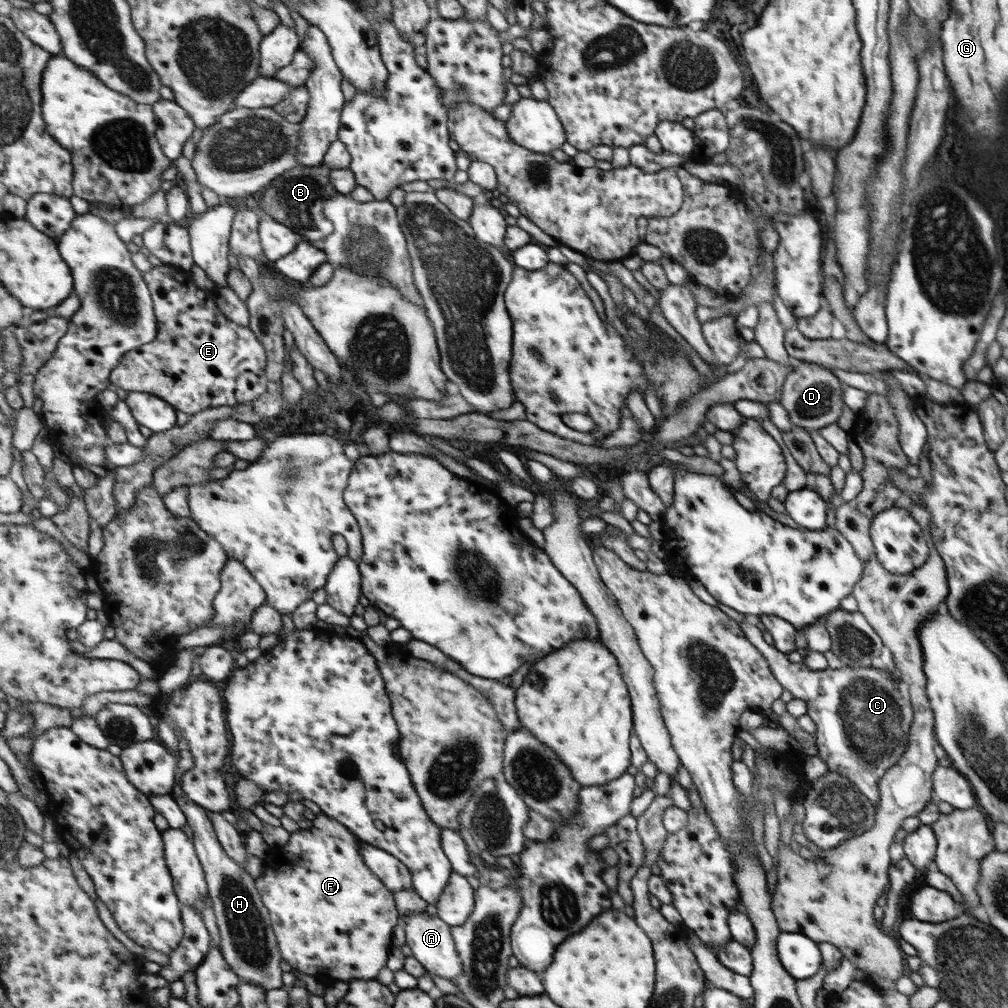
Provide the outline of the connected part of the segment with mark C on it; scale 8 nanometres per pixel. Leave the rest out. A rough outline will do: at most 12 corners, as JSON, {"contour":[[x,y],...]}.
{"contour":[[744,636],[805,702],[817,756],[868,800],[907,750],[906,684],[871,666],[791,663]]}

